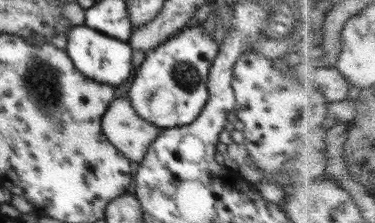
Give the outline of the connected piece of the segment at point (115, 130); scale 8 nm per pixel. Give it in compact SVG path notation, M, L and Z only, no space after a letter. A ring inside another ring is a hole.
M126 95L111 102L101 119L101 128L117 150L138 164L144 159L150 144L160 131L134 111Z

